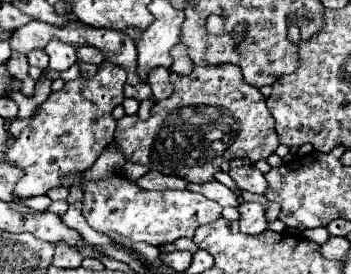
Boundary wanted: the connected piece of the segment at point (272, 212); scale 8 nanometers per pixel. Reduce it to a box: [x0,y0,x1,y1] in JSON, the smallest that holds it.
[242,192,280,222]

